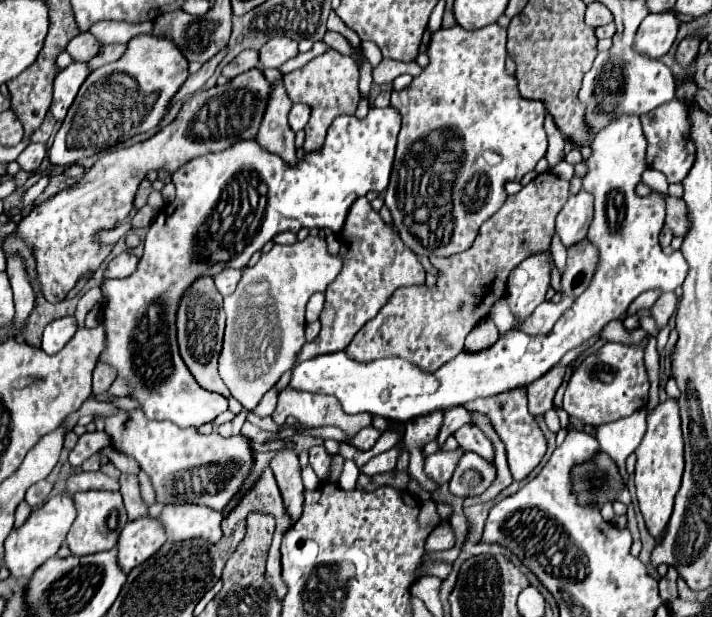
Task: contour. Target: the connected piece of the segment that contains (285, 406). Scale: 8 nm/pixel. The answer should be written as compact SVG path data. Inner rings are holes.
M286 387L278 397L278 405L272 413L272 419L276 423L284 423L288 417L294 417L302 427L340 427L346 437L352 439L360 429L372 425L374 415L346 415L336 397L314 395L308 391L294 391Z

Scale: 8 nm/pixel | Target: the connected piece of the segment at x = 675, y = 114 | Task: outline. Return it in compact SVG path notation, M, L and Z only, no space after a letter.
M672 99L670 103L660 105L658 109L652 109L650 113L644 113L640 117L642 127L644 127L644 137L648 141L646 149L646 161L652 169L658 169L666 175L668 183L680 183L688 171L690 171L690 135L688 135L688 111L684 103L678 99Z

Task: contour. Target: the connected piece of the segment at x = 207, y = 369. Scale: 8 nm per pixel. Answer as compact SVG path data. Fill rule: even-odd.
M200 277L182 297L178 309L178 345L180 355L194 375L194 379L208 391L216 391L230 401L230 411L240 413L242 405L228 393L228 387L218 375L218 355L222 351L222 337L224 337L224 309L222 309L222 295L218 293L212 277Z

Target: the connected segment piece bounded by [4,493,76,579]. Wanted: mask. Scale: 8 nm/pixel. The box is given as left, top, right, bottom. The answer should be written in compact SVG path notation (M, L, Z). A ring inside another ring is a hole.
M56 495L50 497L46 503L36 507L28 521L22 527L14 527L12 533L6 539L6 553L4 553L4 565L8 567L10 575L14 579L28 579L28 573L32 573L36 567L40 567L46 559L54 557L56 551L60 549L72 521L76 517L76 509L72 503L70 495Z

